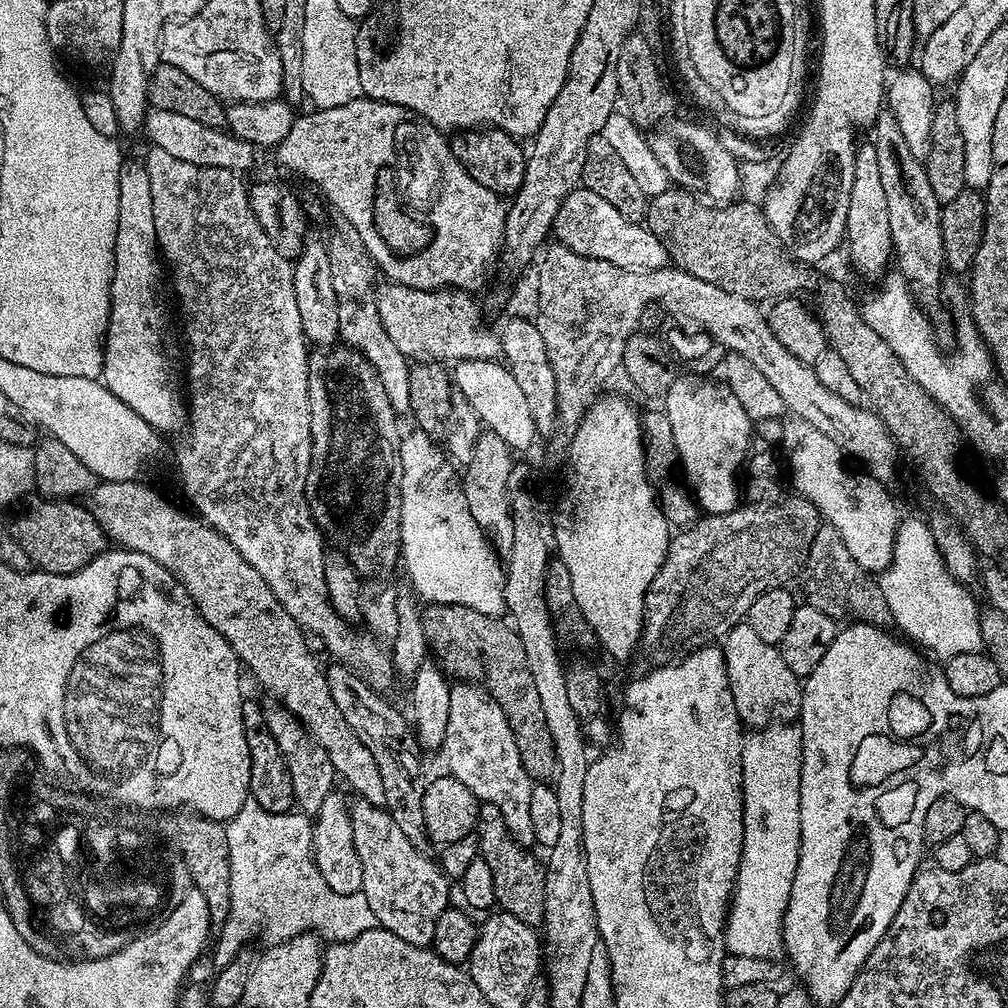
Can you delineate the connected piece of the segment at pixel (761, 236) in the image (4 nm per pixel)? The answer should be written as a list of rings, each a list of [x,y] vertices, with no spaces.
[[[670,186],[648,202],[646,226],[685,272],[753,302],[796,298],[811,286],[813,269],[785,252],[783,242],[774,234],[759,203],[737,199],[724,202],[721,208],[711,208],[700,199],[686,188]]]

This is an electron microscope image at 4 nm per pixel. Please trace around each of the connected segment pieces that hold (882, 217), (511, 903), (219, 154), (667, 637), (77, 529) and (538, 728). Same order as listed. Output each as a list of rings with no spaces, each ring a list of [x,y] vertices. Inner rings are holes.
[[[870,142],[857,147],[854,158],[854,187],[850,190],[850,210],[846,212],[846,249],[856,272],[868,280],[879,281],[889,271],[894,260],[892,235],[890,234],[890,214],[886,207],[886,189],[882,186],[882,178],[878,167],[878,154]]]
[[[481,803],[480,821],[476,824],[475,838],[478,845],[478,856],[490,866],[491,877],[494,878],[494,894],[496,904],[505,912],[509,912],[518,922],[526,922],[531,928],[539,929],[544,922],[546,910],[545,869],[531,855],[529,849],[523,848],[512,837],[506,822],[502,818],[502,810],[493,804]]]
[[[149,107],[144,116],[142,132],[143,135],[148,135],[149,145],[166,150],[166,154],[174,154],[174,158],[182,158],[184,162],[194,162],[200,167],[222,168],[245,174],[256,164],[257,145],[238,139],[224,128],[207,128],[202,122],[194,122],[194,118],[174,114],[174,110]]]
[[[803,498],[796,500],[785,499],[783,502],[773,503],[765,506],[763,503],[744,502],[734,510],[730,510],[721,516],[701,515],[696,523],[689,524],[687,528],[679,529],[668,541],[668,553],[664,555],[662,566],[658,574],[654,574],[654,582],[650,582],[648,593],[644,595],[644,631],[642,633],[643,643],[652,648],[668,648],[671,644],[685,644],[685,649],[695,650],[705,647],[709,642],[717,641],[727,636],[730,629],[735,628],[747,617],[750,606],[754,606],[754,598],[758,594],[766,594],[771,588],[782,588],[791,585],[791,580],[797,579],[798,573],[803,569],[804,560],[807,558],[811,543],[814,542],[815,534],[822,525],[822,517],[817,508],[810,501]]]
[[[51,498],[37,499],[37,504],[32,504],[16,521],[11,521],[12,538],[26,550],[29,565],[35,566],[39,571],[49,572],[65,576],[71,572],[78,572],[86,567],[90,561],[99,556],[106,548],[106,537],[102,526],[98,524],[89,509],[80,502],[73,502],[71,499],[54,500]]]
[[[428,604],[422,615],[429,653],[441,671],[453,681],[483,686],[506,714],[506,722],[510,722],[510,730],[514,734],[514,742],[518,742],[518,754],[522,758],[522,766],[526,766],[526,774],[530,774],[536,782],[551,781],[556,775],[554,738],[550,738],[550,726],[546,726],[546,714],[542,711],[542,702],[538,698],[538,686],[534,686],[534,674],[530,674],[526,650],[516,629],[503,619],[478,614],[478,610],[457,604]]]

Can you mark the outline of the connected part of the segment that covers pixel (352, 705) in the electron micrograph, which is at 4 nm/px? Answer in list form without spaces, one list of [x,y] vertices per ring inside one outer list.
[[[340,662],[327,665],[326,675],[330,686],[330,698],[342,710],[342,718],[346,718],[346,726],[358,734],[358,742],[370,750],[378,770],[382,770],[382,786],[386,789],[386,802],[383,807],[394,818],[398,830],[410,838],[410,842],[418,849],[429,847],[428,831],[426,830],[426,817],[422,814],[422,798],[426,775],[420,765],[422,747],[417,740],[413,725],[409,717],[399,712],[392,704],[384,701],[385,697],[375,688],[368,685],[368,681],[357,674],[351,667]]]

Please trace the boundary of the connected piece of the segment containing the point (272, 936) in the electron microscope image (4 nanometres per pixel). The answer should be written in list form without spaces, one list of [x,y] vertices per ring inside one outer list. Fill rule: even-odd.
[[[249,797],[234,818],[225,823],[227,850],[230,852],[230,910],[222,922],[222,934],[212,954],[213,965],[225,968],[239,956],[238,952],[256,936],[262,936],[264,944],[280,944],[292,937],[319,934],[327,941],[340,943],[351,941],[358,934],[378,926],[377,916],[370,907],[364,892],[340,895],[327,885],[313,860],[313,828],[311,817],[299,810],[274,814],[262,810],[258,802]]]

